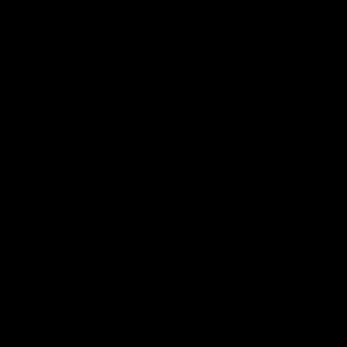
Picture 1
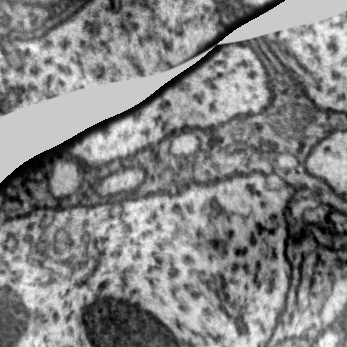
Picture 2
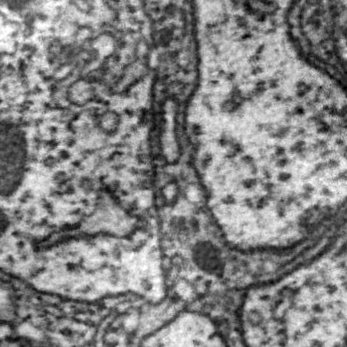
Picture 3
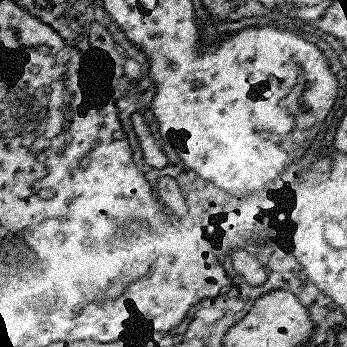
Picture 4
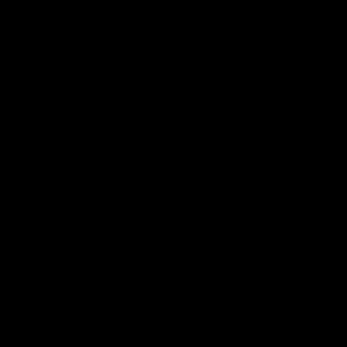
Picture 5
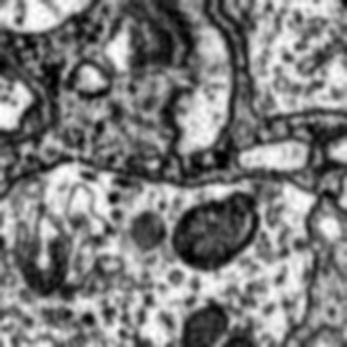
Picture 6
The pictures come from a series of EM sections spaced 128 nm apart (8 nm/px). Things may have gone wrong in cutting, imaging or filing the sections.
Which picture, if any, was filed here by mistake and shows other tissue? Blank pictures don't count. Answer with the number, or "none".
none

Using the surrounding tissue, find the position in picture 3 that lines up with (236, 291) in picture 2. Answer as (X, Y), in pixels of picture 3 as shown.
(69, 234)

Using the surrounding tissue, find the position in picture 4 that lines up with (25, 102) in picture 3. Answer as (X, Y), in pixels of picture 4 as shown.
(0, 180)

